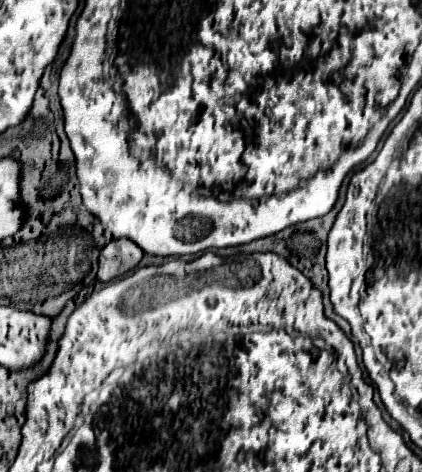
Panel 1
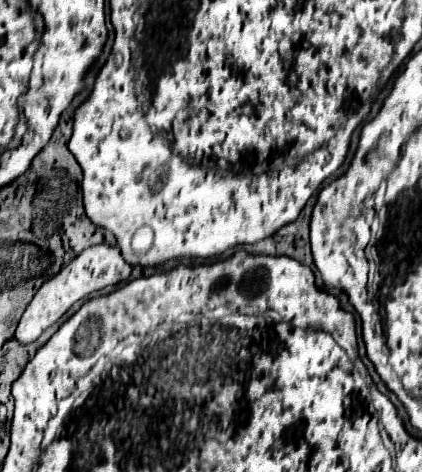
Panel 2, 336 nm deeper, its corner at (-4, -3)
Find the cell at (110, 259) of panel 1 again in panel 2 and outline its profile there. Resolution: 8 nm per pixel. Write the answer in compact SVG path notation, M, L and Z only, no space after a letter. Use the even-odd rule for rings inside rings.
M96 245L96 247L90 247L86 251L82 251L76 259L72 259L56 277L52 277L50 281L46 281L38 293L34 295L34 299L30 301L30 305L26 307L20 323L18 323L18 329L16 329L16 339L20 343L32 343L36 341L42 331L46 331L52 323L56 323L70 307L72 303L76 303L78 299L102 289L102 287L108 287L108 285L116 285L124 279L128 279L132 273L132 267L124 261L122 253L118 247L110 247L110 245Z

